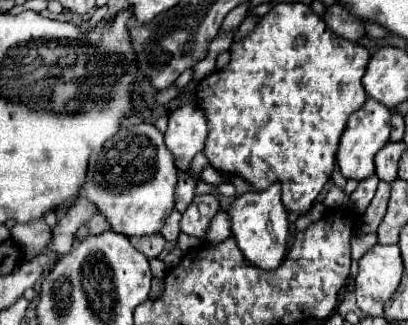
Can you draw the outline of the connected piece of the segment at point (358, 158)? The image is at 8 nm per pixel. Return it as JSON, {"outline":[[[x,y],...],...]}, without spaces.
{"outline":[[[369,97],[365,105],[349,117],[347,127],[341,135],[337,151],[337,165],[341,169],[341,175],[345,179],[357,179],[357,181],[367,179],[373,173],[375,153],[389,141],[389,131],[391,131],[391,111],[385,105],[379,105],[379,101]]]}

